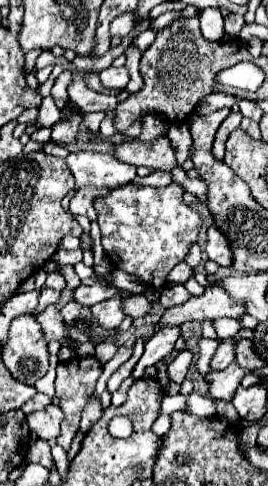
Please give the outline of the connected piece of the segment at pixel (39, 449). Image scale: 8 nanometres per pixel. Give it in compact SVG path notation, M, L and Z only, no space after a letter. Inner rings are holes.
M38 439L38 441L30 447L26 461L28 461L28 463L40 463L40 465L52 469L52 467L54 467L54 459L52 459L52 455L50 455L50 445L48 445L44 439Z

